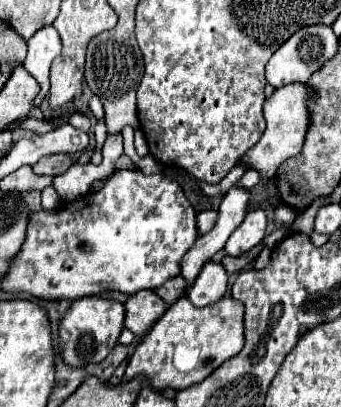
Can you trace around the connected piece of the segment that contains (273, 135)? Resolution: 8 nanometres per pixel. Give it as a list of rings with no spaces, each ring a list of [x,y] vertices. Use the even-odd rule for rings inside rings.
[[[287,84],[287,86],[277,88],[263,104],[263,116],[267,122],[267,130],[263,132],[261,140],[255,146],[251,146],[243,158],[239,158],[239,162],[247,166],[249,170],[257,170],[261,178],[271,180],[277,168],[281,166],[281,162],[301,152],[303,138],[309,128],[309,110],[305,104],[309,100],[311,100],[311,90],[307,90],[305,84]]]

